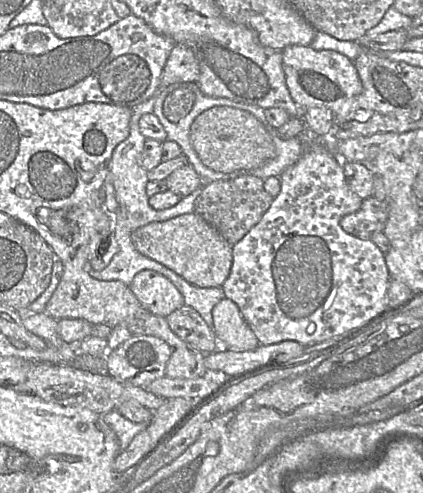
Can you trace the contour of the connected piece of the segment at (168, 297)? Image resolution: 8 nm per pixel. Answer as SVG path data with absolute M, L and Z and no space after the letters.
M153 270L138 272L129 287L141 306L157 316L166 317L185 304L175 285Z

